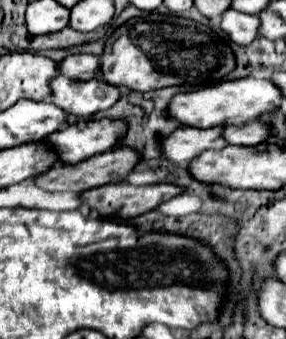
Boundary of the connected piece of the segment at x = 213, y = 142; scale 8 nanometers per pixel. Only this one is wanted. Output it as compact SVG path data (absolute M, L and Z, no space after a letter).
M183 126L163 142L165 142L161 146L163 156L177 166L191 164L191 160L199 156L203 150L223 150L227 146L227 140L223 138L223 126L207 130Z

